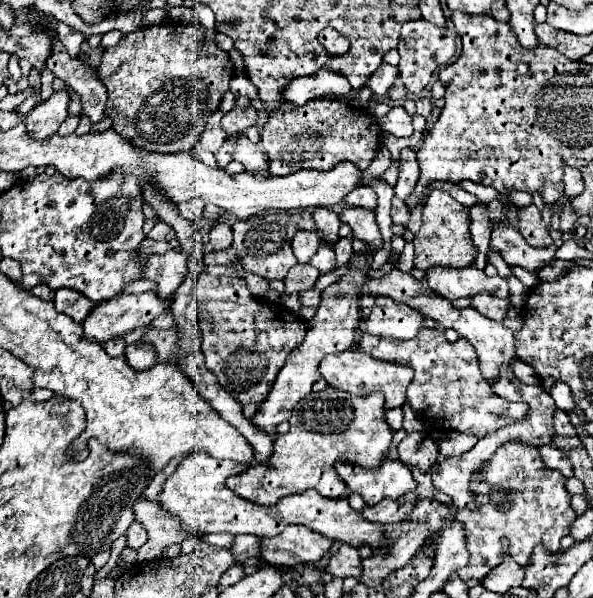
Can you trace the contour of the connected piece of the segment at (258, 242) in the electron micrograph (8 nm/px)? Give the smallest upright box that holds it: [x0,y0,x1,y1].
[205,212,317,280]

